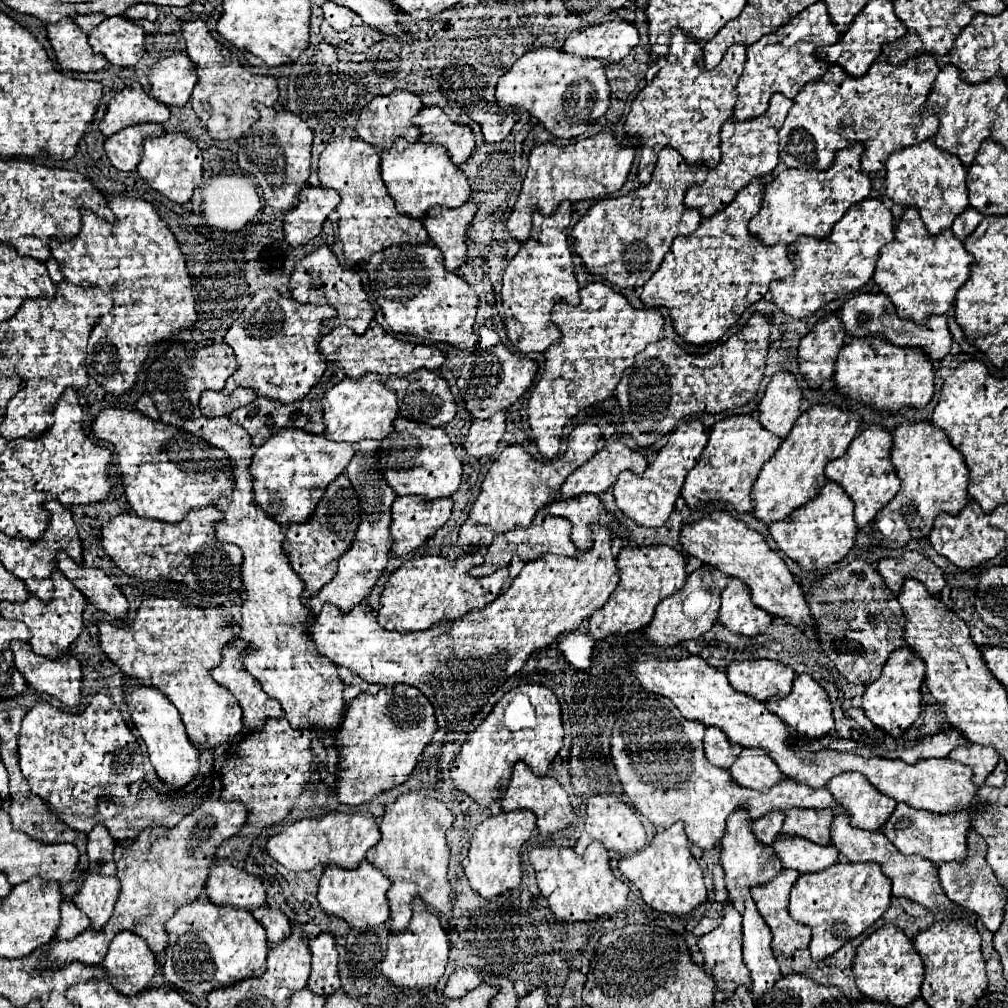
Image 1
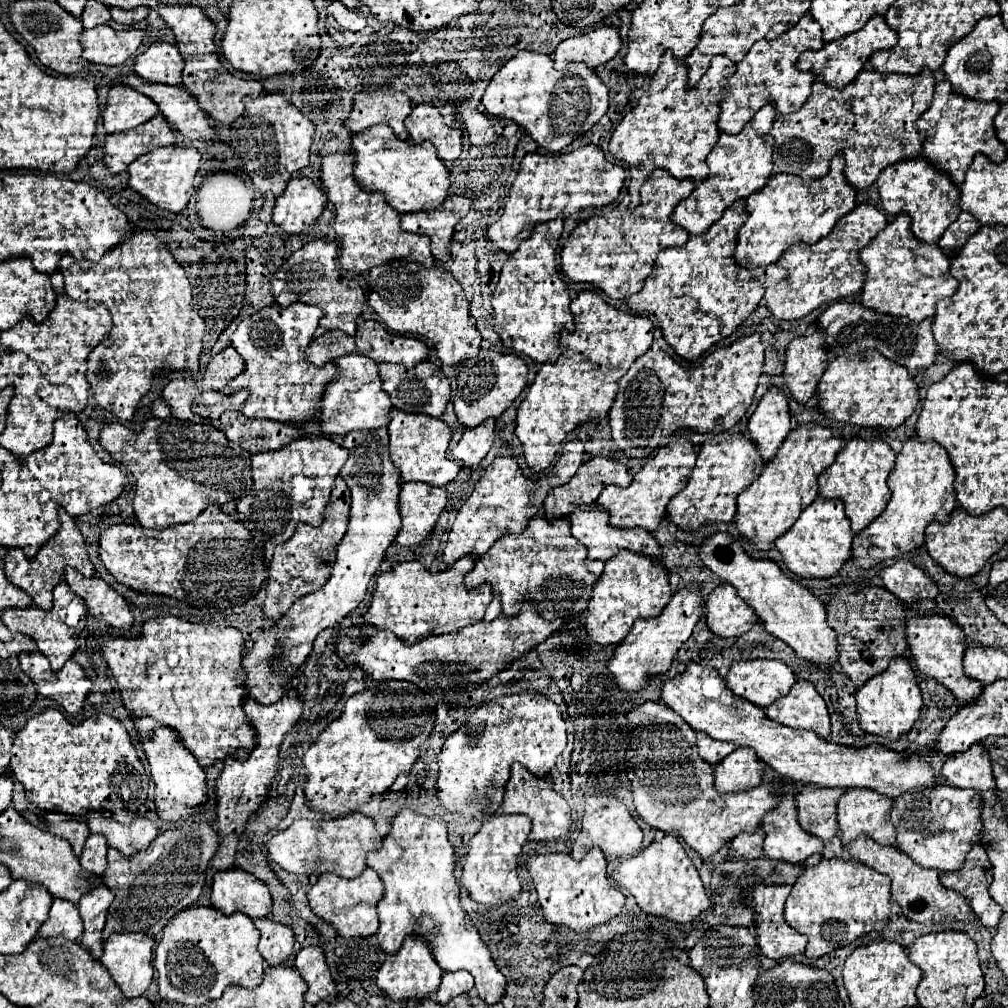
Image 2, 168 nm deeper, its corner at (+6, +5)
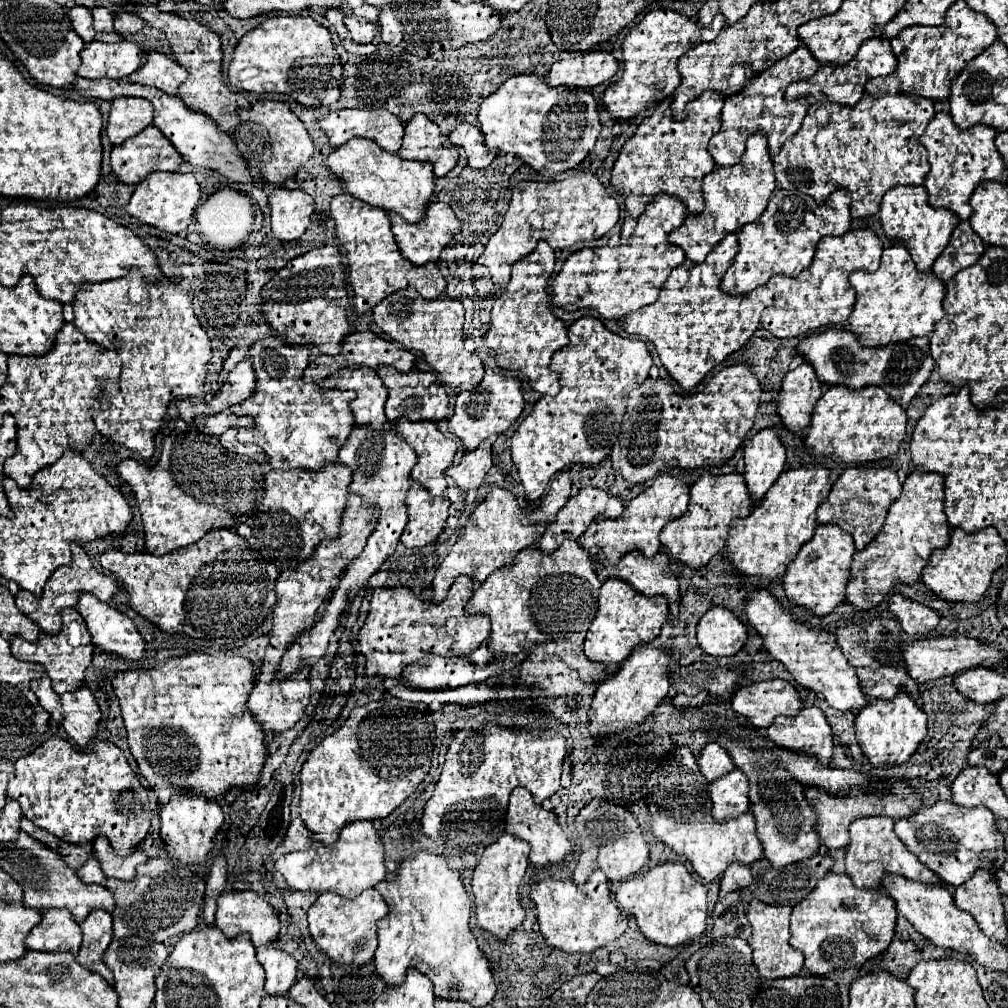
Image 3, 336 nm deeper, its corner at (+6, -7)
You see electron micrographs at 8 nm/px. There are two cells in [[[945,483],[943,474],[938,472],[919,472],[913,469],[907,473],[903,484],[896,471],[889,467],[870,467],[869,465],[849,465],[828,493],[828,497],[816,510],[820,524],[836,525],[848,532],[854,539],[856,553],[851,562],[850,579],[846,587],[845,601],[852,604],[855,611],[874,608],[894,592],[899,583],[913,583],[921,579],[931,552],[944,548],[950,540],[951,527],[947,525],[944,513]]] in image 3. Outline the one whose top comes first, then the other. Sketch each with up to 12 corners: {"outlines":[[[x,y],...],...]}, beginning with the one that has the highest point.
{"outlines":[[[849,465],[816,510],[863,550],[902,484],[889,467]],[[907,473],[853,554],[845,601],[869,611],[948,545],[942,473]]]}

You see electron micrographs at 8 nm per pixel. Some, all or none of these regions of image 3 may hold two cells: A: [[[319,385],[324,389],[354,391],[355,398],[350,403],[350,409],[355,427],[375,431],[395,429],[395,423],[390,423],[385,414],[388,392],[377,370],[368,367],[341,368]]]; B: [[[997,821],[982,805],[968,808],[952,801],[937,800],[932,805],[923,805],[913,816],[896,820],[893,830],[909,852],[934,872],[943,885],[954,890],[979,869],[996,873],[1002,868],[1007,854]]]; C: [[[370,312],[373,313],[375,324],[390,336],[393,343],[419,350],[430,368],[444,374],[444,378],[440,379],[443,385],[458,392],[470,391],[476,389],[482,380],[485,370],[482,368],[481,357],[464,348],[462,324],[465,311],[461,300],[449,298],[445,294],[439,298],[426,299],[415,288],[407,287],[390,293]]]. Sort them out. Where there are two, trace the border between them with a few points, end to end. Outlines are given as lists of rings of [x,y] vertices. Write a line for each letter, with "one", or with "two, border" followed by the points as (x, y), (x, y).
A: one
B: one
C: one

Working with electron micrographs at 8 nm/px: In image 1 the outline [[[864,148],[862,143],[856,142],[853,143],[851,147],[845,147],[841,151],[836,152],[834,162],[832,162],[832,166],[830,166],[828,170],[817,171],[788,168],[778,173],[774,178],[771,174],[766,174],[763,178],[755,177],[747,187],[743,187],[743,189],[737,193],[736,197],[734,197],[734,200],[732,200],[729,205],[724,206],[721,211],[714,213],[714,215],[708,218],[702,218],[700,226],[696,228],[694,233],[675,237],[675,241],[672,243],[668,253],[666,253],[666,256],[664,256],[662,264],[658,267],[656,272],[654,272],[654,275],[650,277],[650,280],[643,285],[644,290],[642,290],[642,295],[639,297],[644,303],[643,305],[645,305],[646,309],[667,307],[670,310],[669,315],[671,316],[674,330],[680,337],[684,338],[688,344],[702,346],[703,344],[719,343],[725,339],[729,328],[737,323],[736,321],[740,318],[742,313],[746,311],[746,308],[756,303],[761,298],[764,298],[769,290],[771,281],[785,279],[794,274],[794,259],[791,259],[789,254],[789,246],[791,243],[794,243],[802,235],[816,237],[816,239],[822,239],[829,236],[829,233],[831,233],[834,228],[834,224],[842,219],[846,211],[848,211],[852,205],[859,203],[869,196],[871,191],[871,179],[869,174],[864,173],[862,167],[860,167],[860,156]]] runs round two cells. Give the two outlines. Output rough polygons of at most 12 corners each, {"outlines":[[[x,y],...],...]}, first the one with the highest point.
{"outlines":[[[860,142],[767,182],[748,230],[822,239],[871,191]],[[771,174],[675,237],[643,285],[688,344],[719,343],[788,244],[748,230]]]}

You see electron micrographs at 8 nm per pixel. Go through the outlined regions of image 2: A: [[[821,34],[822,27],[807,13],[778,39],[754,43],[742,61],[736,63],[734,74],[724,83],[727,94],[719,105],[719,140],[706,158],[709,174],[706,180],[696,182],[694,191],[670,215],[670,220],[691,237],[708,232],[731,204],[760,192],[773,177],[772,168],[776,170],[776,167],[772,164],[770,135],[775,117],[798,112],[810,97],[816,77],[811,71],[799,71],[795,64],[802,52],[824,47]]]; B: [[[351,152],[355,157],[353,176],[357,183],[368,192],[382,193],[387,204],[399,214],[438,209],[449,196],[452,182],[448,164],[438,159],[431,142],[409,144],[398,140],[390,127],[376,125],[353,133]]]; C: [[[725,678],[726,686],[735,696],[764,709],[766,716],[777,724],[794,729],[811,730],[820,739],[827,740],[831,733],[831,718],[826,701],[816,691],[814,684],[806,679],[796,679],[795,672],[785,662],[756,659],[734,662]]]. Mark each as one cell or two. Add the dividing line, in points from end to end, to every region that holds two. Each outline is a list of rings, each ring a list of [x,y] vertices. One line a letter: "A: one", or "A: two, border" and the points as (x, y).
A: two, border (776, 115), (772, 106), (767, 103), (738, 133), (720, 132)
B: one
C: two, border (797, 679), (784, 695), (778, 697), (764, 709)

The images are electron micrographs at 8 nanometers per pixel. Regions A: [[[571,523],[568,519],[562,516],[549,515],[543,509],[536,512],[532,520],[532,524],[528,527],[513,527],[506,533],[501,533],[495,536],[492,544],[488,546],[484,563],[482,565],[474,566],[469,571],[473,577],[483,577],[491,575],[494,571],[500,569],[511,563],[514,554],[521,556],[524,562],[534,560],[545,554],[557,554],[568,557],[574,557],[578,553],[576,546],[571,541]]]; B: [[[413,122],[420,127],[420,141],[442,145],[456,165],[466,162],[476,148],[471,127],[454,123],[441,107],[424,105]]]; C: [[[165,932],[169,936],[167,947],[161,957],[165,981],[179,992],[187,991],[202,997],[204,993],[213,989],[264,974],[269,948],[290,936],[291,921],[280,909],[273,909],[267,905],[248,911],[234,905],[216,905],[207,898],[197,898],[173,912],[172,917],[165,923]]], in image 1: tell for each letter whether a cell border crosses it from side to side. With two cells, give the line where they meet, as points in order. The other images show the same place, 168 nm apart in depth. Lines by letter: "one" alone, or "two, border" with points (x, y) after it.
A: one
B: one
C: two, border (251, 911), (251, 914), (264, 930), (269, 947)

